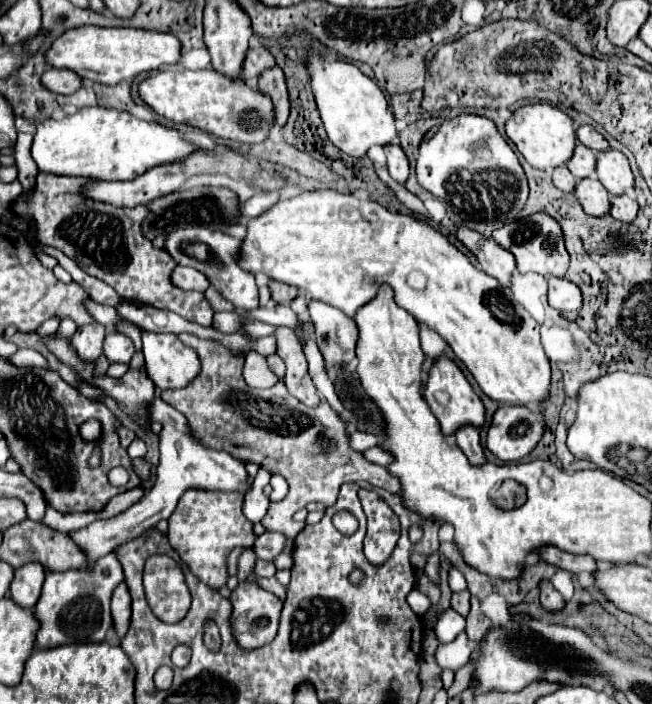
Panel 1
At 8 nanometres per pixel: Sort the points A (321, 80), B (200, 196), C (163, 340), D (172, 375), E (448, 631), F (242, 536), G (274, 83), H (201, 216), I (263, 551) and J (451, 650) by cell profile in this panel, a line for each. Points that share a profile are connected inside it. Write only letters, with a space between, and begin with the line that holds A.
A
B H
C D
E
F
G
I
J

